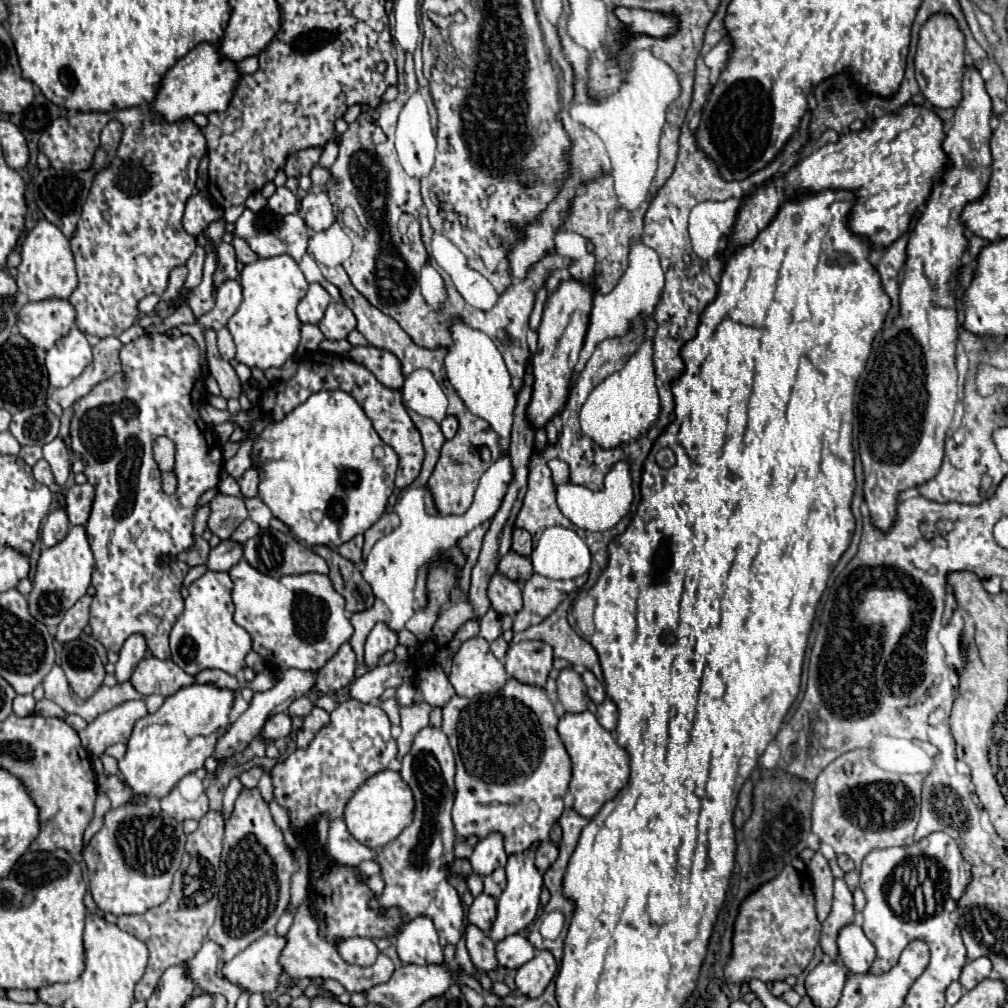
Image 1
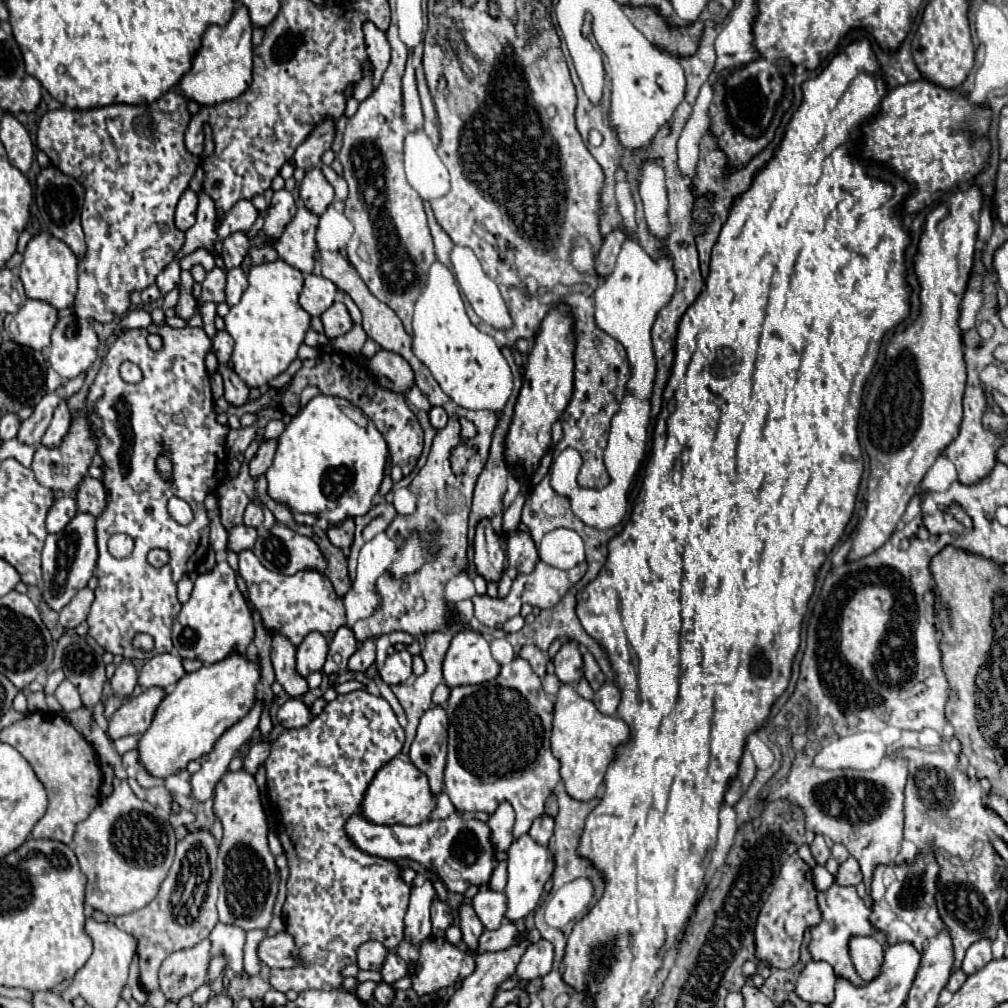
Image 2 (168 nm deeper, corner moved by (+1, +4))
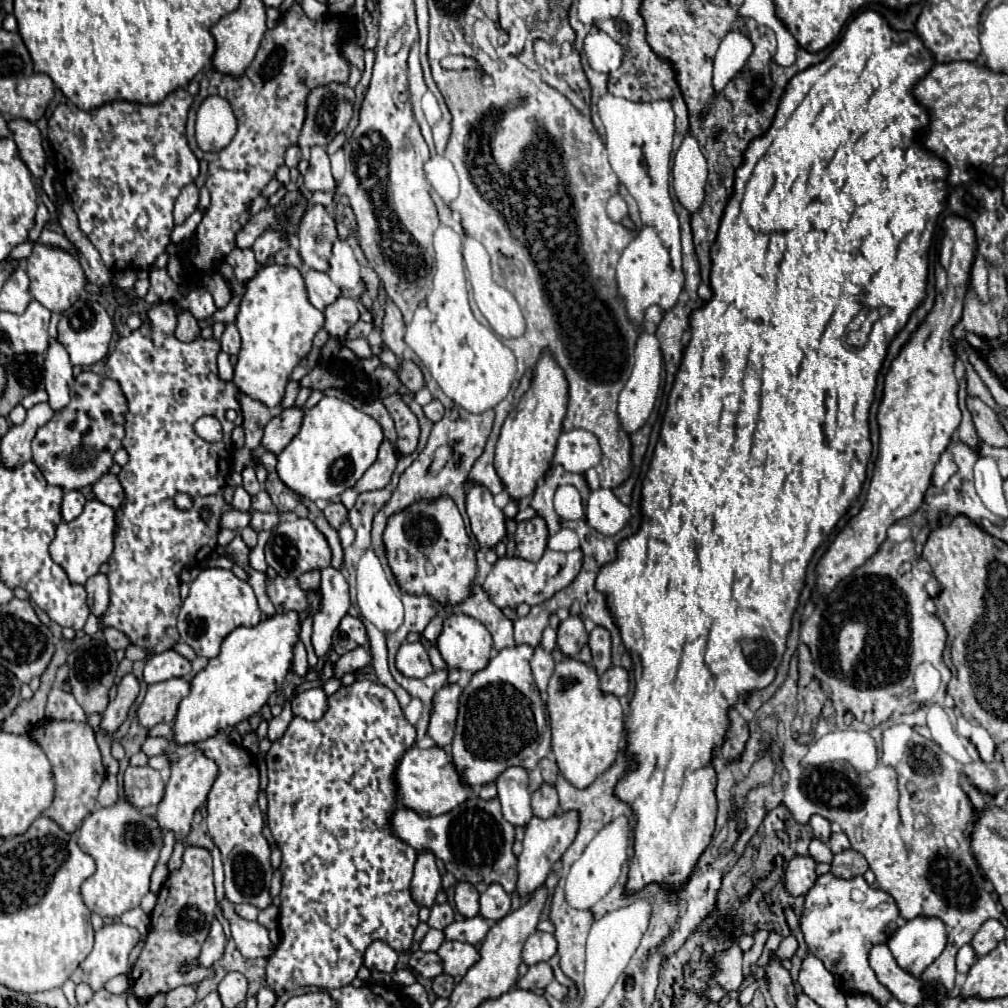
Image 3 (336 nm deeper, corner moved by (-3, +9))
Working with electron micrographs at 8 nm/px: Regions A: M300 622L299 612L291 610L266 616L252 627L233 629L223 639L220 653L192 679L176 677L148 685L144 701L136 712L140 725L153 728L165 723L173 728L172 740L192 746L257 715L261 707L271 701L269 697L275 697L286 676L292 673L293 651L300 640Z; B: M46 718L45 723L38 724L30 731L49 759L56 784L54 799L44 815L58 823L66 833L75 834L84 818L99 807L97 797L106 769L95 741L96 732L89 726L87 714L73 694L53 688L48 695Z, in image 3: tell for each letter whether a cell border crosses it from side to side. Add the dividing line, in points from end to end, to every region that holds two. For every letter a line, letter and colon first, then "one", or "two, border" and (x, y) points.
A: two, border (190, 678), (189, 691), (178, 704), (173, 719), (173, 726)
B: two, border (47, 719), (67, 720), (87, 722)

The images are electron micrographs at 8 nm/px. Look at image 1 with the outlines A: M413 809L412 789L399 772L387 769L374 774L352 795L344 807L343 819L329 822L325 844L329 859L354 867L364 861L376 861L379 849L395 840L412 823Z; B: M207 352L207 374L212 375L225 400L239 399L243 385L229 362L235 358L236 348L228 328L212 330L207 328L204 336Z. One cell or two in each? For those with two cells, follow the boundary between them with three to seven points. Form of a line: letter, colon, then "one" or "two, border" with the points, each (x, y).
A: two, border (343, 818), (347, 829), (358, 840), (378, 849)
B: two, border (216, 331), (218, 353), (228, 362)

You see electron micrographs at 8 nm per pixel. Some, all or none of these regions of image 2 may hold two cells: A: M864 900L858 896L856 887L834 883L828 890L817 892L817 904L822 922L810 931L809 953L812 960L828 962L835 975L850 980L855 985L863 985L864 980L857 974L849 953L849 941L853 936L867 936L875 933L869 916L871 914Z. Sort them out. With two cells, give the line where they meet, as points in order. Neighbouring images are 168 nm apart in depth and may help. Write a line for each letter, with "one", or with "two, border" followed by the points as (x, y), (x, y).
A: one

